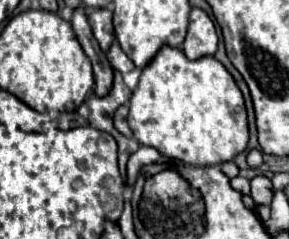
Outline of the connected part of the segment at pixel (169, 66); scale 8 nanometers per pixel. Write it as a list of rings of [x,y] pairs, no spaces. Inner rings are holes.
[[[163,46],[159,50],[159,54],[141,70],[139,86],[135,88],[135,92],[129,100],[127,120],[129,120],[129,128],[133,130],[135,138],[141,144],[153,146],[163,156],[173,158],[173,160],[181,160],[181,162],[197,166],[197,168],[229,162],[237,154],[241,154],[249,142],[249,128],[247,128],[247,112],[245,112],[245,104],[243,104],[243,94],[237,88],[233,76],[213,56],[189,60],[189,58],[185,58],[181,48]]]

